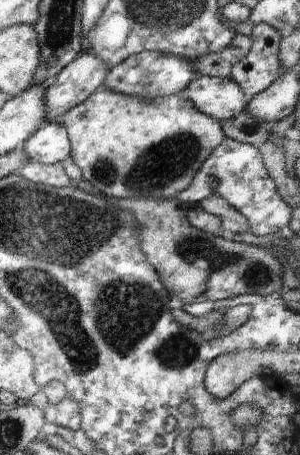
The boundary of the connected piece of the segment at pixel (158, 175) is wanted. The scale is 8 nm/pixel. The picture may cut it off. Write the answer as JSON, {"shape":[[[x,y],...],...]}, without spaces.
{"shape":[[[105,84],[83,103],[71,108],[63,118],[63,125],[70,134],[73,163],[81,168],[84,180],[90,182],[96,192],[110,198],[176,198],[178,193],[192,184],[202,163],[226,137],[218,119],[202,114],[181,94],[153,99],[115,93]]]}

